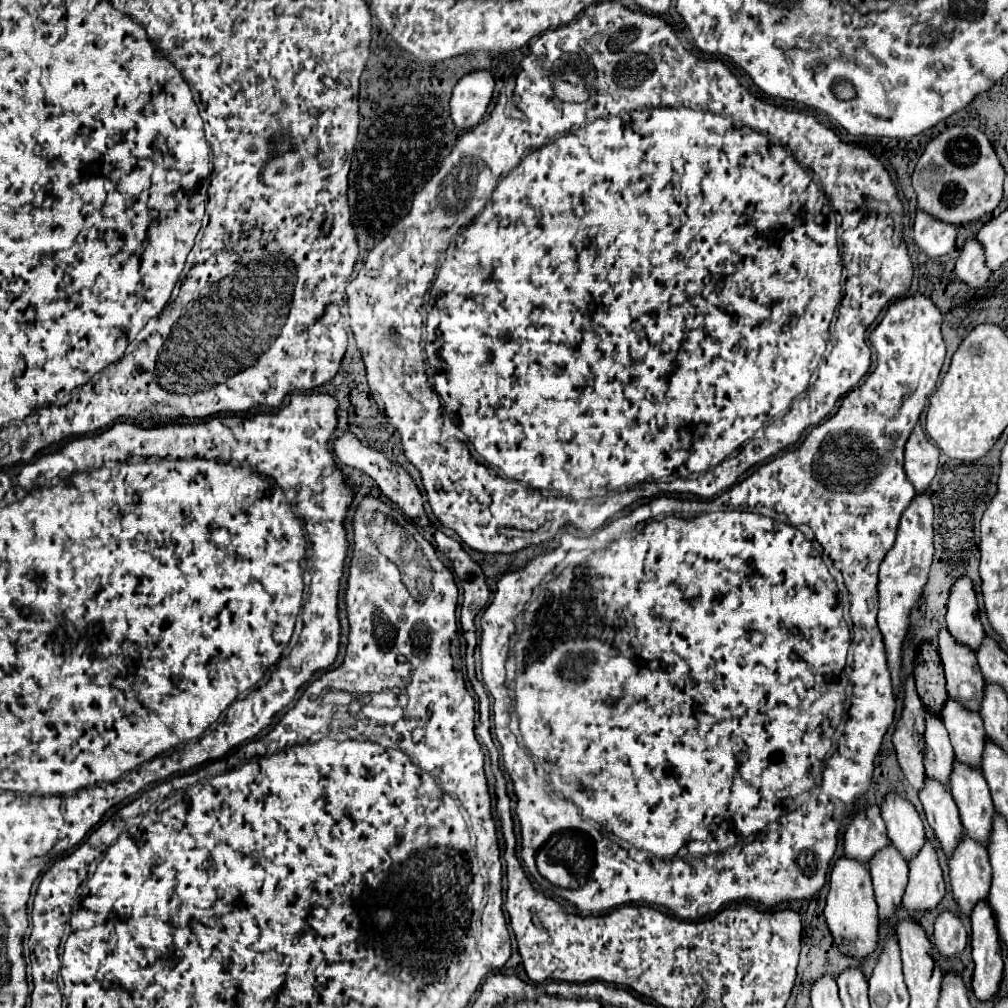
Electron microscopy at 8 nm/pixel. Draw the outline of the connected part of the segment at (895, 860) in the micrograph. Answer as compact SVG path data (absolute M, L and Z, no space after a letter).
M894 843L880 849L880 853L870 859L870 875L874 883L876 903L880 907L880 919L894 919L894 909L900 907L902 895L908 881L908 863L902 853L894 847Z

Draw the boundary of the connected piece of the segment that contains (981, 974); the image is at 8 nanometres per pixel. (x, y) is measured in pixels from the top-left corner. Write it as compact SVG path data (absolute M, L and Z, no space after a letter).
M986 899L974 905L970 921L970 945L976 963L972 989L980 1001L988 1001L998 993L998 983L1002 979L1002 945L998 937L998 927L994 925L994 913L990 913L990 905L986 905Z

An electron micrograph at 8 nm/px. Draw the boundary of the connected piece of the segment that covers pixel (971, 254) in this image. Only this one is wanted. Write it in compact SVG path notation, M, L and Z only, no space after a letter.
M968 237L964 249L956 261L956 275L970 287L982 287L990 277L990 269L984 263L982 245L978 245L976 237Z

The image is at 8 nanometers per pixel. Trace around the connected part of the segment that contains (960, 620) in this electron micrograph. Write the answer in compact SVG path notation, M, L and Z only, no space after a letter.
M966 575L958 577L950 587L946 625L960 643L978 649L978 641L982 641L984 637L984 627L978 617L978 601L972 579Z

